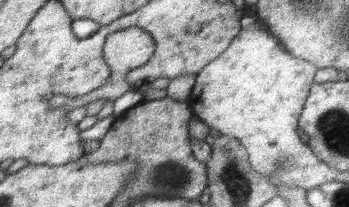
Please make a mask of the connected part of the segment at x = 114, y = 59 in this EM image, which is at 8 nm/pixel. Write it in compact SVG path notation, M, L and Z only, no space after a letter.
M132 26L132 28L126 28L126 30L120 30L120 32L110 34L108 40L106 40L104 58L106 58L108 66L110 66L112 72L114 72L114 74L112 74L112 80L110 80L104 88L98 88L98 90L90 92L88 96L78 96L78 98L70 98L70 96L64 96L64 94L54 96L54 98L50 100L52 110L66 110L66 112L70 112L70 110L74 110L74 108L84 108L84 106L88 106L90 102L100 100L100 98L104 98L104 100L118 100L122 94L126 94L126 92L132 90L132 86L130 86L130 82L128 82L128 74L130 74L132 70L138 70L138 68L146 66L146 64L154 58L156 50L158 50L156 40L152 38L150 32L142 30L140 26Z

